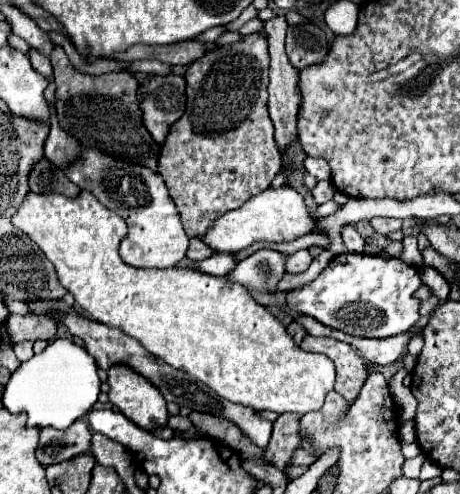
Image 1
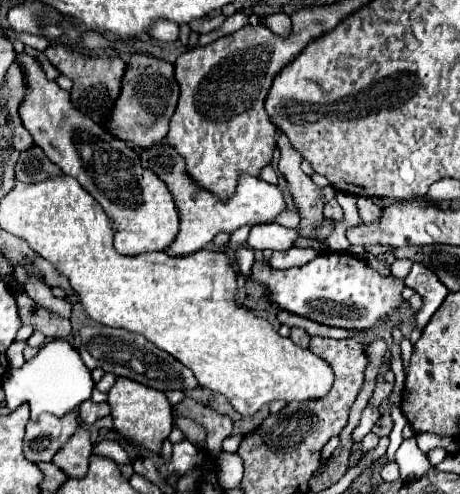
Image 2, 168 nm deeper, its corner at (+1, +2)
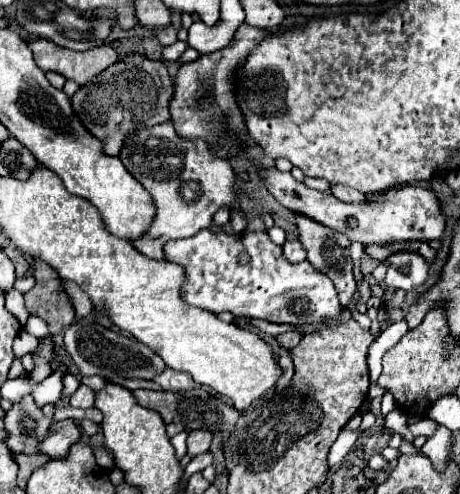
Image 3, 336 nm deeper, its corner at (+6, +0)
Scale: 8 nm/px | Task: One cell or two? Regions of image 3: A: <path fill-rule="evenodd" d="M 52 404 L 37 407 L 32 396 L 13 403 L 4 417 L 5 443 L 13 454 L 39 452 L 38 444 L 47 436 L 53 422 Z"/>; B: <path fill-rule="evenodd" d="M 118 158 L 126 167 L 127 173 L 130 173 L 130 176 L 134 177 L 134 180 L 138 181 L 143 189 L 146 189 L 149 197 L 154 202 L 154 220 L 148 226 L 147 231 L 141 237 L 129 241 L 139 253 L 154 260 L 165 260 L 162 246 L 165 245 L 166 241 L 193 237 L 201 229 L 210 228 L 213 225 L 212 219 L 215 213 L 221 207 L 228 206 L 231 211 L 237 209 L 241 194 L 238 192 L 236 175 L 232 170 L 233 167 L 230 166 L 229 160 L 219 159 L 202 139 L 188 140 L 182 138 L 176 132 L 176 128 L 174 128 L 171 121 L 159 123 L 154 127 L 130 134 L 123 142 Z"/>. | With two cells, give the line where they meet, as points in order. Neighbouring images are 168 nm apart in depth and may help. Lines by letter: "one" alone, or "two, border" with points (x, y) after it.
A: one
B: one

